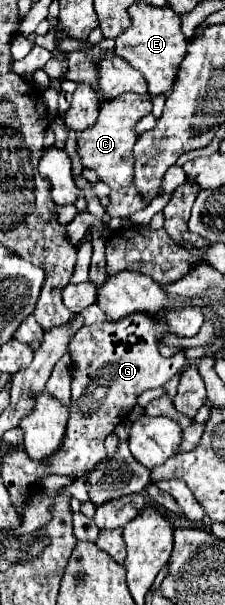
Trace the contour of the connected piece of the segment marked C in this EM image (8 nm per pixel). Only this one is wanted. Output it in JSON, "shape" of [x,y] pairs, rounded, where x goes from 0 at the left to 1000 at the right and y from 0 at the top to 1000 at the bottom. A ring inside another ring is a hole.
{"shape":[[[538,157],[538,164],[484,167],[440,180],[440,197],[413,210],[396,210],[396,217],[351,220],[351,233],[342,233],[342,250],[351,260],[369,266],[369,276],[413,279],[458,302],[476,302],[502,316],[564,309],[573,302],[591,302],[591,273],[600,273],[600,260],[591,260],[591,240],[609,230],[600,220],[600,207],[618,197],[636,197],[644,190],[671,187],[671,157]]]}

